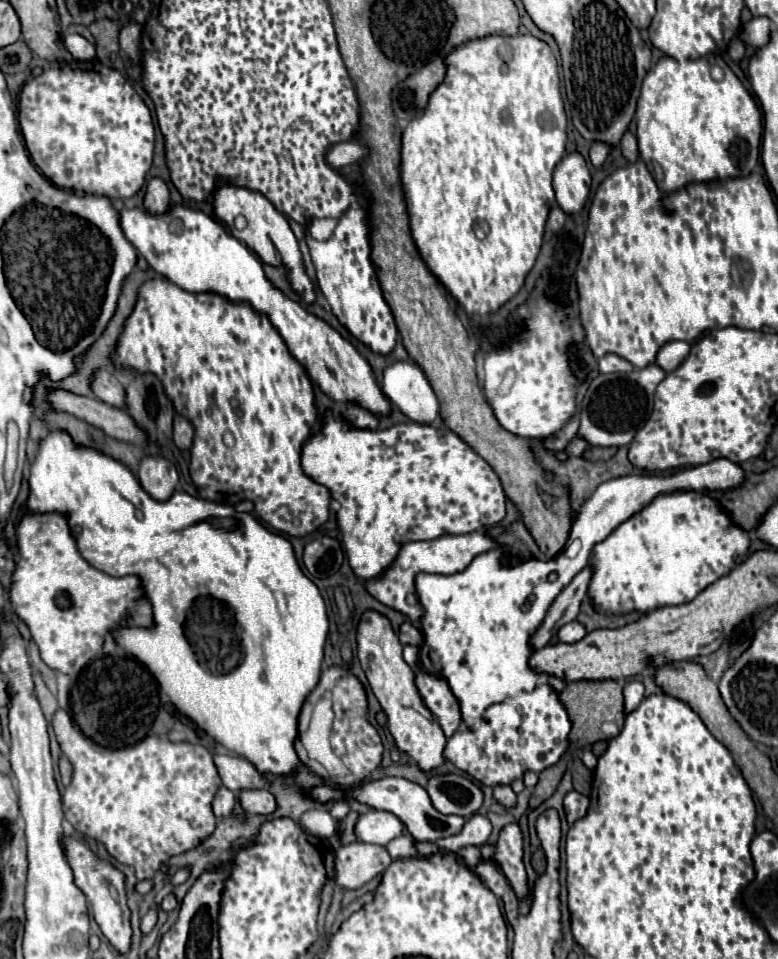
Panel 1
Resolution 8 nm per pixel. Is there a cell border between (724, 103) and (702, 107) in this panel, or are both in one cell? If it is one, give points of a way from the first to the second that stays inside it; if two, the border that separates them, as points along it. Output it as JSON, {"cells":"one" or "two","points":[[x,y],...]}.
{"cells":"one","points":[[713,105]]}

